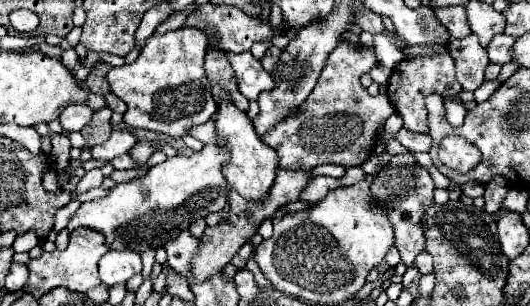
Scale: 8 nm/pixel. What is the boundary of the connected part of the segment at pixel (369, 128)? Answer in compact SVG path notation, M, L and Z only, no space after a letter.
M346 40L328 54L326 66L306 102L262 136L262 142L272 146L278 154L280 168L312 170L318 164L340 164L350 168L362 166L372 156L378 142L378 128L396 112L386 94L370 96L366 88L360 86L360 76L374 66L378 66L378 58L372 48L352 46Z

